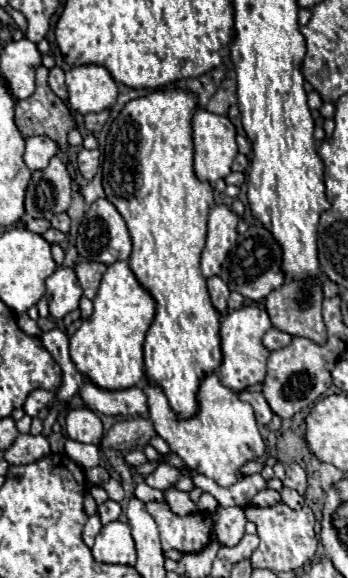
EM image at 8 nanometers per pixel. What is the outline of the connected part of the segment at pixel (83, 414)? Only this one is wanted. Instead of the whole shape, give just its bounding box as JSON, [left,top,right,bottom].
[66,408,104,444]

